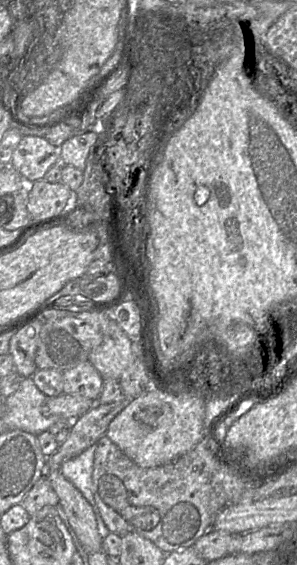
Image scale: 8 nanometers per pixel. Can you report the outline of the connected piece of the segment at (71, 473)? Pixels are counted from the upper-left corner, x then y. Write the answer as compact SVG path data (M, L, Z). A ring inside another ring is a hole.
M96 443L78 456L65 461L60 466L61 474L70 481L91 505L100 536L104 539L110 531L106 527L96 505L92 492L92 472Z

